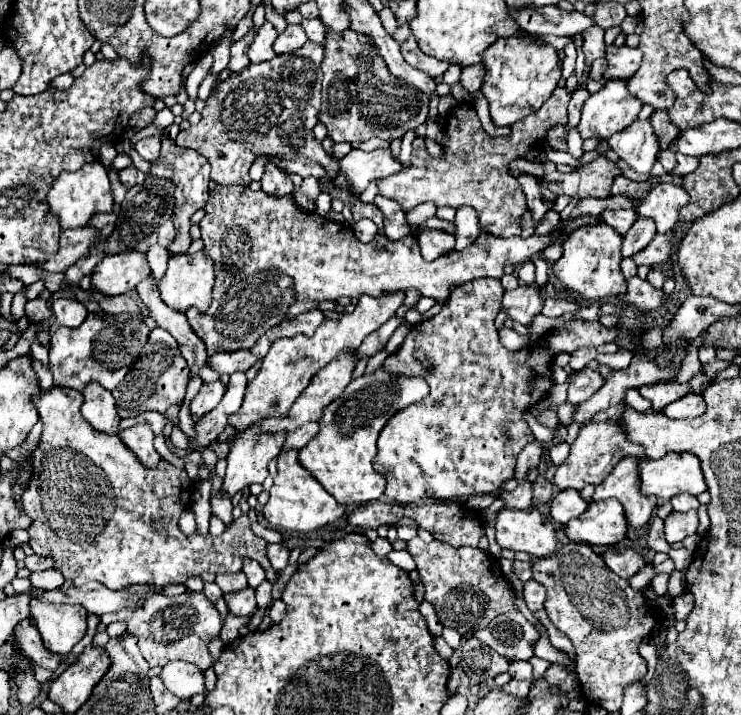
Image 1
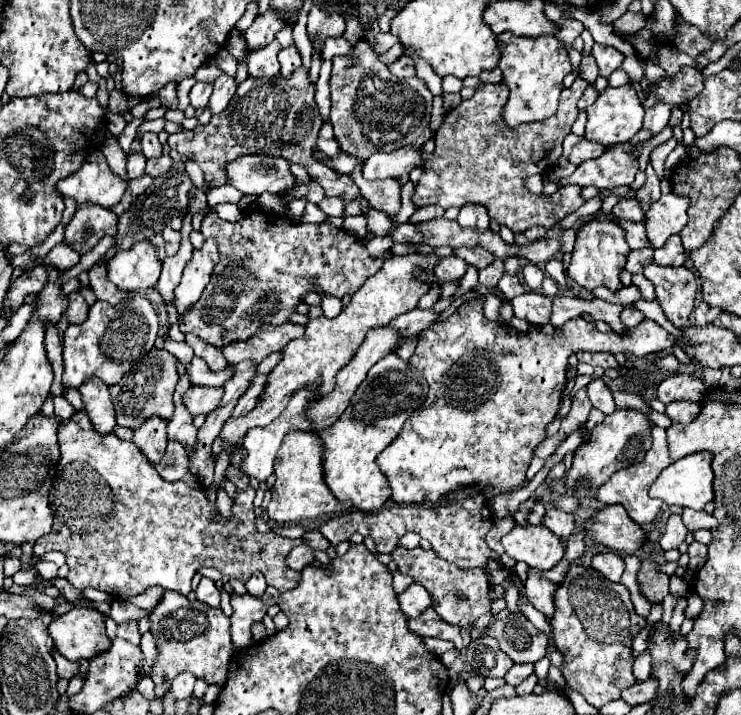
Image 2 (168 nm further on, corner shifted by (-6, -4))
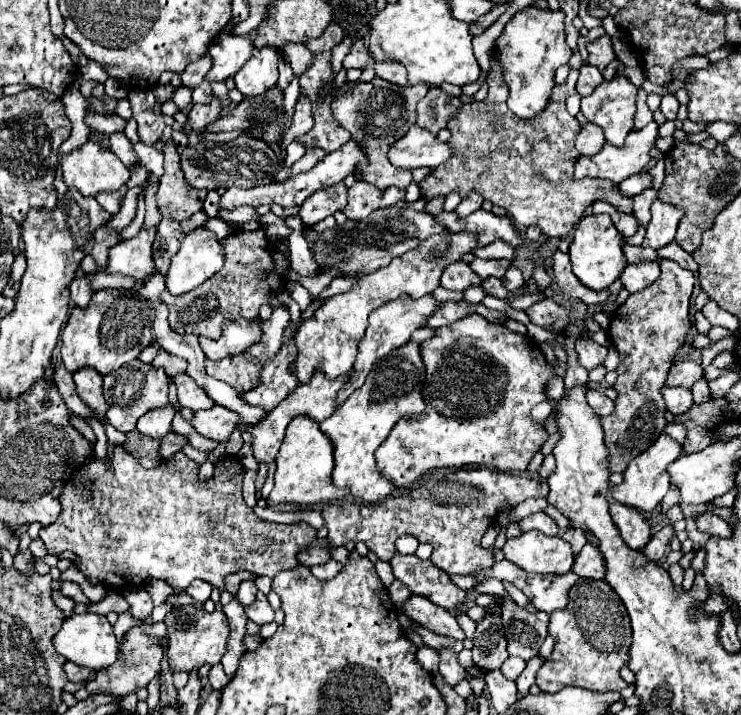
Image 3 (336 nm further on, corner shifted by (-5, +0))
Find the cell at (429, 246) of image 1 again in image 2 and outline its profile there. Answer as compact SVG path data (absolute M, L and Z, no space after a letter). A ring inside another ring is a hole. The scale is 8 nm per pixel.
M446 257L446 259L440 259L440 263L436 265L434 269L434 275L440 283L448 283L448 281L458 281L464 277L468 265L464 259L460 257Z

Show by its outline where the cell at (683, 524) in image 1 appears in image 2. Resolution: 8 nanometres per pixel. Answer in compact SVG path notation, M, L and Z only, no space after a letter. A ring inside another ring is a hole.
M670 515L668 523L666 523L666 531L664 535L660 537L660 547L662 551L668 551L668 549L678 549L678 545L684 541L688 529L686 525L682 523L682 517L680 515Z

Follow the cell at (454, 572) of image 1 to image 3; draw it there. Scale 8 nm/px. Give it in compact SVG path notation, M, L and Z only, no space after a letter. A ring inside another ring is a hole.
M395 553L389 563L393 567L393 575L413 593L431 599L453 615L457 613L455 609L467 601L467 591L457 587L449 573L435 567L431 561L421 561L417 555Z

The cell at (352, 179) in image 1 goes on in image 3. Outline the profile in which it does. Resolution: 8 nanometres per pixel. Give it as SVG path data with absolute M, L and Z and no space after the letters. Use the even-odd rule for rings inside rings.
M413 125L405 137L391 145L387 157L401 169L437 167L451 157L451 149L447 143L439 143L433 133Z

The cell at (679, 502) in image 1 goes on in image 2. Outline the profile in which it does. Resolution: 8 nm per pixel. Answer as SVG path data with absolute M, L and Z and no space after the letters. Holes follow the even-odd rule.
M684 509L682 513L682 521L688 527L690 533L698 531L698 529L716 529L716 519L712 515L708 515L706 511L694 511L694 509Z

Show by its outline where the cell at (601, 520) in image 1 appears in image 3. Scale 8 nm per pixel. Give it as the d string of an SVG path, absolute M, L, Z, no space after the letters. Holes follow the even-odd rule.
M611 503L609 511L611 511L613 523L617 525L627 547L637 549L637 551L643 549L647 545L647 541L651 539L651 527L643 519L643 515L635 513L635 509L627 509L627 505L619 505L619 503Z

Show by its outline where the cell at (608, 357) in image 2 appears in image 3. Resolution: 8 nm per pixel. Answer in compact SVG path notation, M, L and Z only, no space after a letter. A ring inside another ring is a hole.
M577 339L575 351L577 351L577 357L579 357L579 365L583 365L587 371L603 365L603 361L607 357L607 347L599 345L591 339Z

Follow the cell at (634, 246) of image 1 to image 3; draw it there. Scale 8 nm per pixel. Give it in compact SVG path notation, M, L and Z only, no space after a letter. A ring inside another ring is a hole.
M637 261L625 267L621 273L621 281L629 293L637 293L651 285L659 277L659 263L657 261Z

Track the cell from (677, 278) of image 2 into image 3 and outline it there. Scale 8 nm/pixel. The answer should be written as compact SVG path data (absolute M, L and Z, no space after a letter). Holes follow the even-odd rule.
M661 259L659 265L661 277L647 289L629 295L629 299L611 315L609 337L621 355L621 363L617 367L619 377L613 385L619 397L615 399L613 413L601 417L611 473L623 473L629 461L651 447L655 437L663 433L667 421L661 389L665 387L673 355L683 345L687 329L691 327L689 297L695 283L693 271L667 259Z

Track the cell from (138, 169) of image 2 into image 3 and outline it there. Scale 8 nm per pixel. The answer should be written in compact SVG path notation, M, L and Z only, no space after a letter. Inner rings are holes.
M137 163L135 167L131 167L131 179L127 181L127 187L139 187L139 185L143 185L143 181L147 179L147 175L149 175L149 171L141 163Z

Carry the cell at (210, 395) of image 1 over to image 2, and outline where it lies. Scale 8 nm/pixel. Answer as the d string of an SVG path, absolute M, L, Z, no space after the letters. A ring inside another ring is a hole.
M190 387L182 401L192 417L196 415L208 415L220 405L222 399L222 387Z

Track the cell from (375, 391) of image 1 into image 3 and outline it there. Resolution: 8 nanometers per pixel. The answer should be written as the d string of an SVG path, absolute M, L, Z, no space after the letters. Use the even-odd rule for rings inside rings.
M409 341L403 347L393 349L387 357L383 357L383 361L377 361L363 387L353 391L349 399L321 423L321 431L331 439L335 447L335 487L349 487L351 495L361 503L379 503L393 493L393 483L389 483L377 469L375 451L387 439L391 427L401 417L423 413L423 381L425 369L419 353L419 343Z

